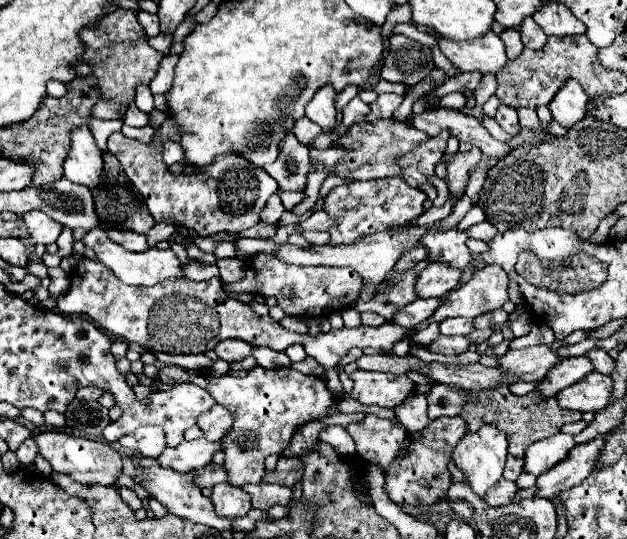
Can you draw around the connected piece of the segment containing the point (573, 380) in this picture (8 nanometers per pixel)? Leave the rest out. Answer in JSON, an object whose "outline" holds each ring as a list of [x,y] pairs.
{"outline":[[[587,356],[565,358],[565,360],[561,360],[559,368],[553,368],[553,372],[549,372],[549,376],[545,376],[545,380],[537,386],[537,390],[543,396],[555,396],[559,390],[563,390],[571,384],[577,384],[593,370],[595,370],[593,362]]]}

